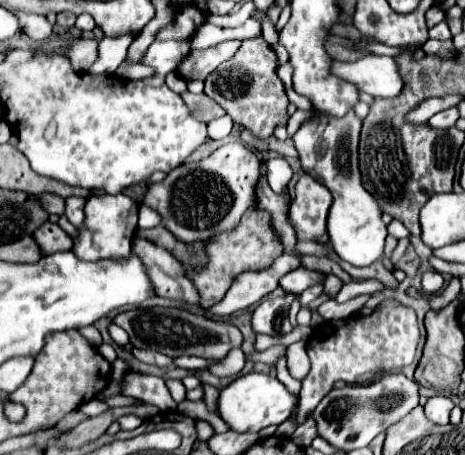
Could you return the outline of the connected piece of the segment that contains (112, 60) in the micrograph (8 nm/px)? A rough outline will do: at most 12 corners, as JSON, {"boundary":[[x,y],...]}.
{"boundary":[[135,35],[103,37],[89,73],[115,73]]}

